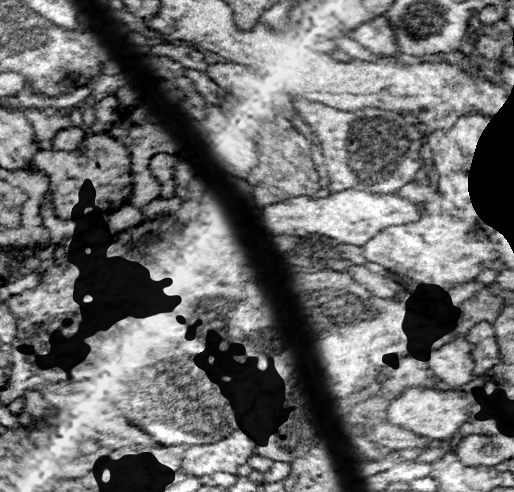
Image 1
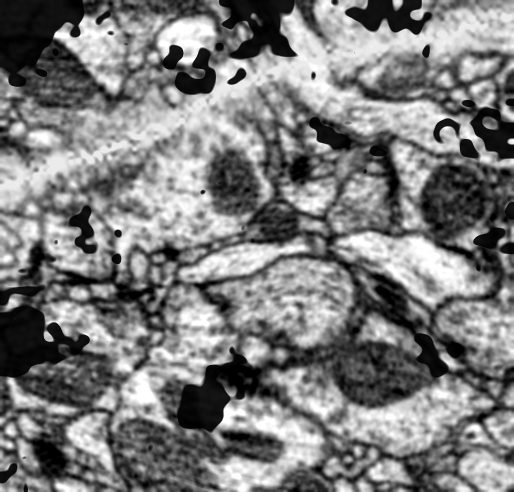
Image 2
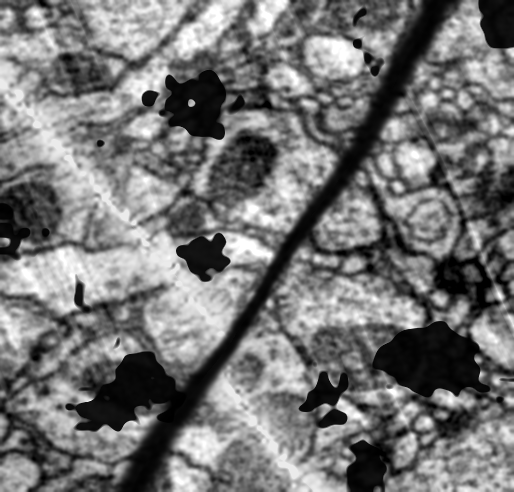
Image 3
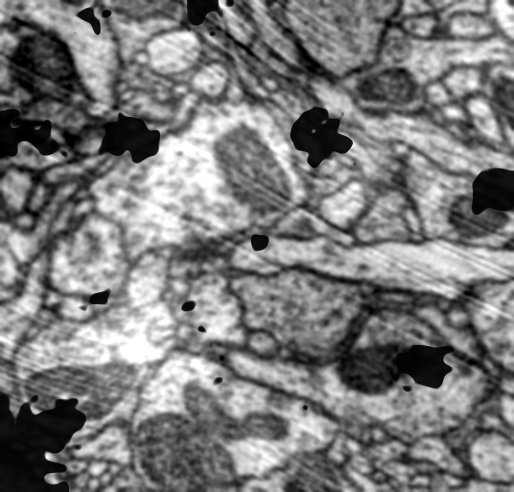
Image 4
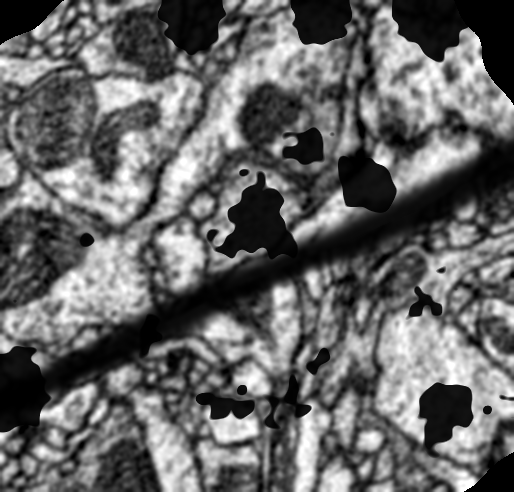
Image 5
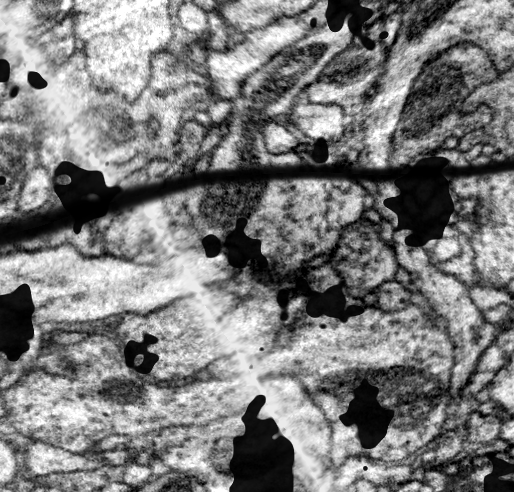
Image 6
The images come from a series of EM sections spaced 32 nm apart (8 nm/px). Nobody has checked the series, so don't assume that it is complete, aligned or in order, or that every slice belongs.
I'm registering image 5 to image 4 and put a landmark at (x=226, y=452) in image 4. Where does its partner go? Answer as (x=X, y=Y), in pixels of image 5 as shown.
(x=97, y=104)

